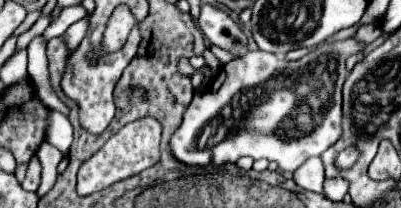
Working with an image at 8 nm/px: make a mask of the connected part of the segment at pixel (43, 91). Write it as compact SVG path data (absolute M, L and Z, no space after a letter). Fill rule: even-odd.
M36 36L30 46L28 46L28 74L36 86L36 94L40 96L40 100L52 108L64 114L64 108L68 108L66 104L62 104L58 100L58 96L54 94L50 80L48 80L48 66L46 66L46 44L42 40L42 36Z

